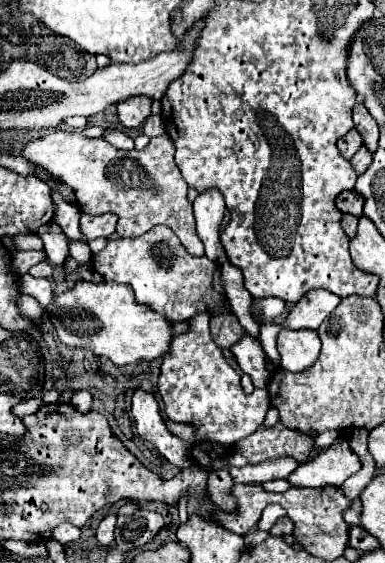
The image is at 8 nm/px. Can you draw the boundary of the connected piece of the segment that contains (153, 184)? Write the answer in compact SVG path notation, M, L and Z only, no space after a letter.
M58 129L24 143L22 157L50 169L54 177L68 183L74 189L82 213L116 213L120 217L116 225L120 237L138 237L156 225L166 225L176 233L190 255L204 255L204 243L196 233L192 205L186 201L188 183L174 163L174 143L166 133L152 137L142 151L122 151L104 139L86 139L78 131Z

